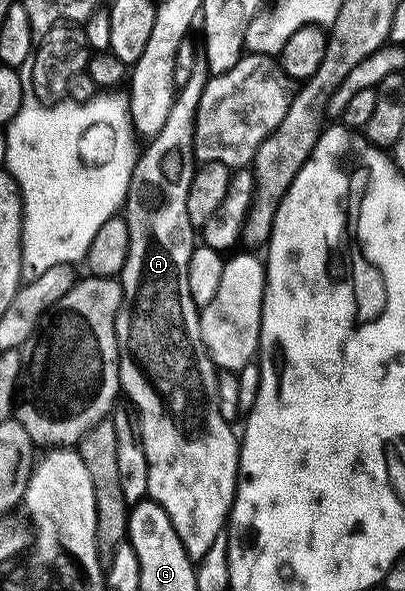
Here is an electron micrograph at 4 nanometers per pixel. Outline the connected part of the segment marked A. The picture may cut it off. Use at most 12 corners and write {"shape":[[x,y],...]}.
{"shape":[[198,58],[133,167],[121,392],[148,499],[200,562],[239,436],[187,286]]}

